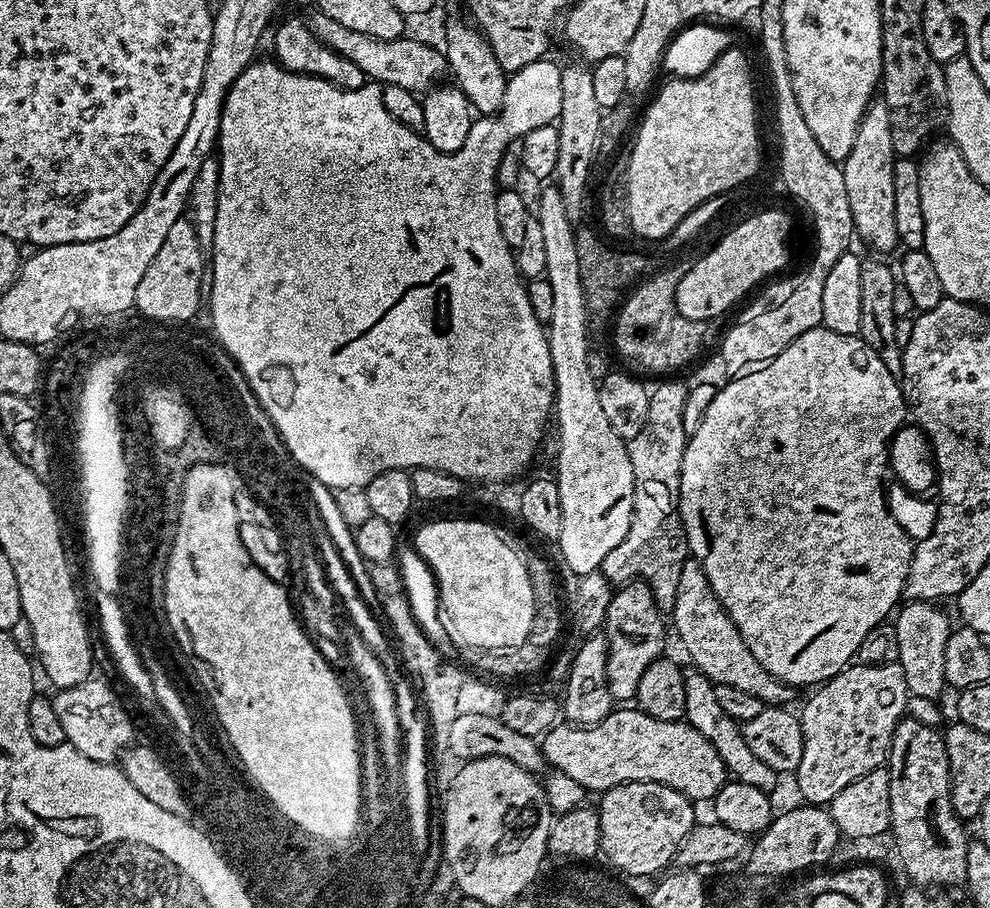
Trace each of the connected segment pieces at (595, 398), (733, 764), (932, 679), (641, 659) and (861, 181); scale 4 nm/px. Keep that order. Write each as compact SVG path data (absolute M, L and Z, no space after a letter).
M548 186L544 193L540 196L540 205L535 205L534 216L538 222L538 226L542 226L542 234L546 245L546 270L544 276L550 282L550 291L554 293L554 307L550 313L550 318L546 321L546 331L548 334L548 345L550 346L550 362L554 370L554 382L556 383L556 394L554 397L554 424L560 427L560 445L556 448L556 473L554 479L558 486L558 498L562 498L562 530L558 547L560 547L560 556L564 559L564 564L573 572L573 577L579 578L590 574L599 569L602 558L606 558L606 554L610 554L610 550L614 550L614 546L618 546L622 542L622 538L626 538L626 530L630 530L630 522L632 521L632 507L634 506L634 470L630 466L630 454L628 453L628 445L622 437L614 432L613 426L610 424L609 418L606 418L605 411L599 402L600 385L597 377L590 374L590 362L588 357L590 349L588 349L588 340L590 341L590 333L588 330L588 315L586 314L586 294L582 290L582 274L578 274L578 246L576 245L576 228L570 222L570 218L566 218L566 210L562 206L562 194L555 186Z
M699 670L685 671L684 685L686 686L684 720L691 728L698 730L698 734L702 734L702 738L706 738L706 742L710 742L714 750L718 750L718 758L722 758L725 773L733 780L746 782L746 786L755 786L757 790L769 794L775 793L778 773L770 766L766 766L766 762L762 762L762 758L758 758L758 754L754 754L750 746L746 746L743 727L737 720L730 718L726 710L722 710L718 697L714 694L716 685Z
M910 600L895 613L894 623L898 634L898 663L909 693L915 699L916 696L920 700L938 699L946 692L946 642L953 630L947 614L935 603Z
M633 580L615 589L603 631L608 638L608 689L616 702L635 701L638 678L646 674L650 662L661 659L664 648L665 613L656 605L652 587L643 580Z
M873 99L864 112L858 134L854 138L854 146L850 146L850 154L842 161L842 167L855 235L859 239L861 236L876 254L888 252L898 244L894 226L894 166L897 159L890 134L888 107L883 99Z

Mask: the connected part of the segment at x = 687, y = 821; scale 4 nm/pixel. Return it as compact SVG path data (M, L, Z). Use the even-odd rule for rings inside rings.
M630 780L607 788L599 800L600 850L603 859L608 859L617 868L617 873L625 872L628 876L655 877L663 873L669 867L667 864L675 861L680 843L698 823L696 812L692 809L695 808L693 801L678 790L658 782Z

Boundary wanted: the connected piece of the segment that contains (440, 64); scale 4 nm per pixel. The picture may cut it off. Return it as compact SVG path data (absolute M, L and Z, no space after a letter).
M315 11L308 21L313 34L324 45L330 46L336 53L353 62L373 83L382 86L398 85L408 91L422 94L439 83L438 80L447 73L445 53L410 36L390 40L370 38L369 35L354 31L320 11Z

